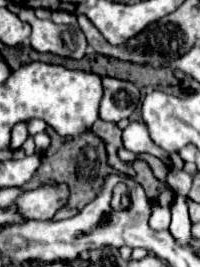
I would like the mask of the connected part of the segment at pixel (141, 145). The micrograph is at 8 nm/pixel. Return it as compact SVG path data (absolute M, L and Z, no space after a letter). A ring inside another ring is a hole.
M132 122L126 130L124 130L124 148L130 152L154 152L154 156L170 156L168 152L162 152L162 148L158 148L152 140L150 134L146 130L144 124L140 122Z

